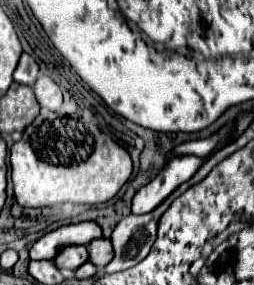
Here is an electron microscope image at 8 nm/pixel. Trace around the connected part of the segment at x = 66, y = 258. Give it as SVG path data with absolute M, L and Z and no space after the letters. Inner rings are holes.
M73 245L73 247L63 247L61 253L55 257L55 263L59 265L59 269L79 269L85 261L89 259L87 247L83 245Z

